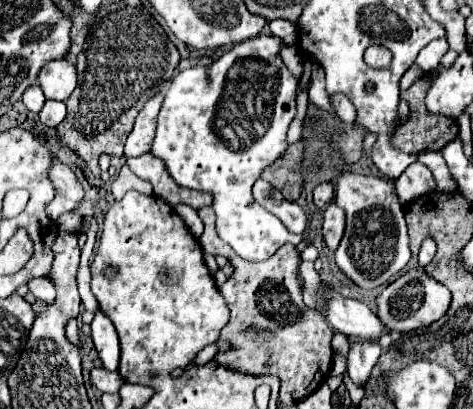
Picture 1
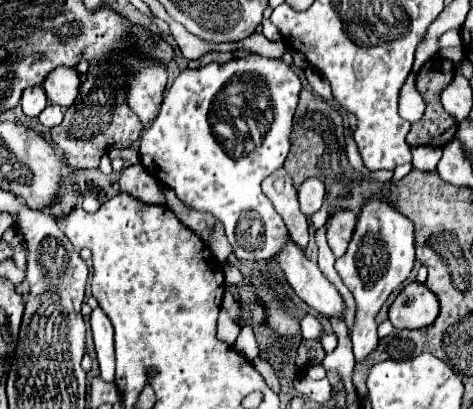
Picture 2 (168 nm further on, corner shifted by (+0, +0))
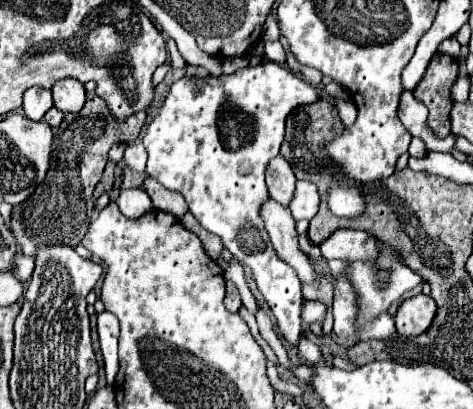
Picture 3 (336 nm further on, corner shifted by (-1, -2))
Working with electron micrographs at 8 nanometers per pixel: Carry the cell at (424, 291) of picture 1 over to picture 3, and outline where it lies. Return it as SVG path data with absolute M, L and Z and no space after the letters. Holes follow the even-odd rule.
M419 294L405 300L395 314L397 332L403 336L423 334L433 322L435 312L437 312L437 306L435 306L435 300L431 300L431 296Z

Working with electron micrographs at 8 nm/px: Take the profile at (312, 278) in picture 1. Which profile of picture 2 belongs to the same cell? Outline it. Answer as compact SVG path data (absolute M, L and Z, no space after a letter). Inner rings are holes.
M307 315L303 318L300 325L301 335L304 339L317 339L320 337L322 325L317 318Z

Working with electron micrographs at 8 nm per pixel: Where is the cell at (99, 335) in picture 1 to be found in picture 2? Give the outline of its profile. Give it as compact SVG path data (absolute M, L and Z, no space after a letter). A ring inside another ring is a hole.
M100 306L92 310L90 326L92 326L96 354L100 362L100 376L102 380L112 382L114 380L114 330Z

